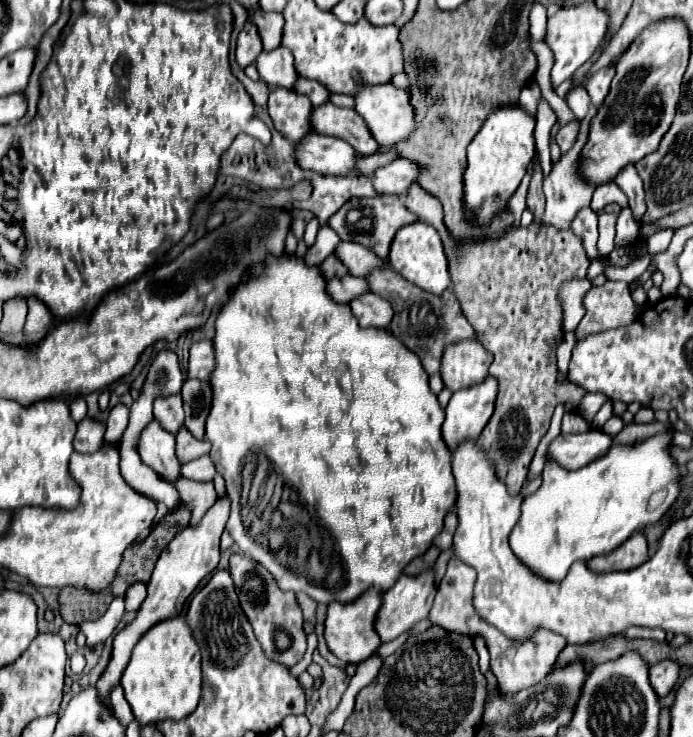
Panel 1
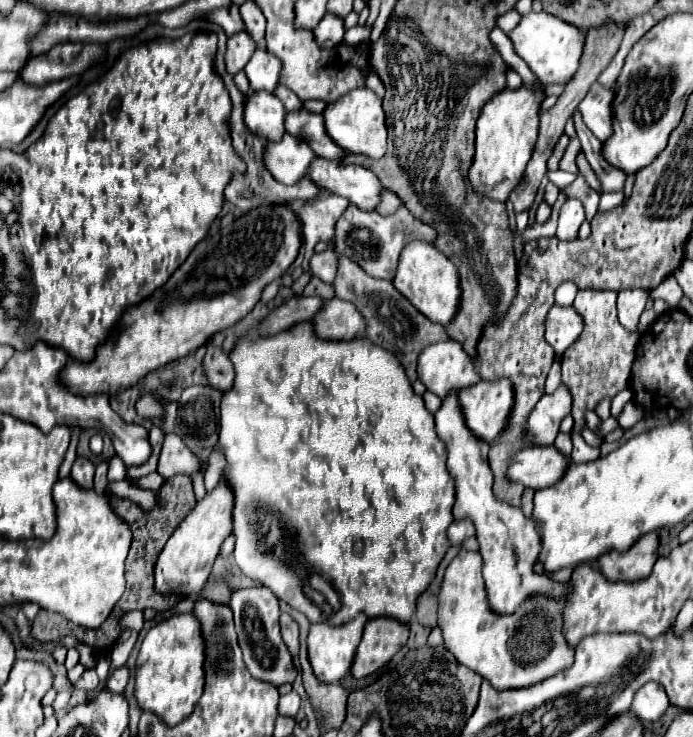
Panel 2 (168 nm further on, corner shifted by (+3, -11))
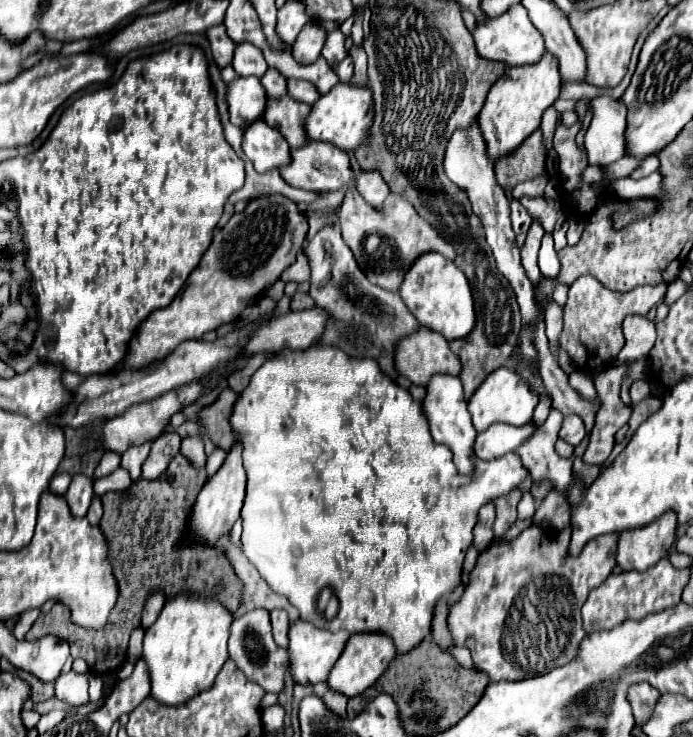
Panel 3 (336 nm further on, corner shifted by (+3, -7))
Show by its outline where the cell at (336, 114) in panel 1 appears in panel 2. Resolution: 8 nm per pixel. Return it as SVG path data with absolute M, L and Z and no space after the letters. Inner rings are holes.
M293 111L285 115L285 131L293 137L303 139L317 157L325 157L325 159L341 159L347 153L341 151L341 147L337 147L327 135L325 135L325 127L323 127L323 119L317 113L311 111Z

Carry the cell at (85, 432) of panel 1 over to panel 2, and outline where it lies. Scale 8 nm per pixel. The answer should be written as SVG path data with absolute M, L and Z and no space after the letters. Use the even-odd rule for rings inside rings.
M77 457L77 461L73 463L73 469L71 469L71 479L81 489L91 489L93 487L93 473L95 473L93 463L89 459Z

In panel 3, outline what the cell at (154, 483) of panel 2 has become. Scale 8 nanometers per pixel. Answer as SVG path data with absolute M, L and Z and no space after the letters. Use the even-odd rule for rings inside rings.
M119 467L111 475L95 481L95 493L103 495L107 491L125 491L125 487L131 487L131 485L133 485L133 481L129 479L129 473L123 467Z

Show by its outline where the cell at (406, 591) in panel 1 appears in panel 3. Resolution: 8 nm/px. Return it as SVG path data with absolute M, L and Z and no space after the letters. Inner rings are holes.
M355 633L349 637L339 661L331 669L327 683L333 691L339 691L347 697L355 697L363 693L369 685L373 685L383 675L383 671L389 667L395 655L397 651L395 651L395 643L391 637L381 635L381 633Z

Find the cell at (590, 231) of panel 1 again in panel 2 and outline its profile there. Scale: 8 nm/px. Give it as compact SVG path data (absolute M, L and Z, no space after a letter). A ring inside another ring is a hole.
M567 199L559 211L557 239L561 239L561 241L575 239L583 221L585 221L585 211L583 211L581 201L579 199Z

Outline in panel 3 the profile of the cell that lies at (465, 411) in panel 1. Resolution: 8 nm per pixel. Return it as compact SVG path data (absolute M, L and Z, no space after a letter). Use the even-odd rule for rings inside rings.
M509 365L499 367L497 371L489 373L487 379L475 389L471 399L467 401L469 413L473 417L473 425L477 431L485 431L491 423L509 423L509 425L523 425L533 417L533 409L539 397L531 391L529 383Z

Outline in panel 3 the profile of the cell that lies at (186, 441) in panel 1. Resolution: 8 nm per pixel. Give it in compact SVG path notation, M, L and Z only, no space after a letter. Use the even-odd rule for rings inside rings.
M163 433L161 439L155 439L153 441L153 447L151 447L151 453L143 465L143 473L141 477L143 479L157 479L165 473L165 469L169 467L171 459L181 451L181 437L177 433ZM145 467L147 467L147 473L145 475Z

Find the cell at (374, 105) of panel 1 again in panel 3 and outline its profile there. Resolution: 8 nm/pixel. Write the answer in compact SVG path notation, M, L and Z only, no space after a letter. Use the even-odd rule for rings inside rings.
M337 83L329 93L313 105L309 119L305 121L305 131L309 139L327 141L343 151L355 151L359 145L369 141L369 127L373 125L373 93L367 87L353 87Z

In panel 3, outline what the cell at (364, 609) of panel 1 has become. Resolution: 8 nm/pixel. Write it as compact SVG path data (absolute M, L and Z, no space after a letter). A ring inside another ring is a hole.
M297 621L291 629L289 629L289 659L291 659L291 675L297 683L301 685L315 685L319 681L325 681L329 677L329 671L333 669L333 665L337 663L345 643L349 639L349 631L325 631L325 629L317 629L313 623L309 621Z

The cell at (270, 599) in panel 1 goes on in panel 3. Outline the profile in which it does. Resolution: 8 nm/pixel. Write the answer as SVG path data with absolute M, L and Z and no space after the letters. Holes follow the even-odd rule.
M253 609L253 611L243 613L239 619L233 619L231 637L229 637L229 657L237 663L237 667L245 673L249 681L259 683L265 691L279 693L285 687L283 677L289 671L289 653L277 647L273 639L269 611Z

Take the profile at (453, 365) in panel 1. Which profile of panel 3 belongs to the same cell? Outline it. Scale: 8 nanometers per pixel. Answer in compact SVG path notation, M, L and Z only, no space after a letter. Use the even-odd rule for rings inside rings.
M421 327L421 331L415 331L409 337L403 337L397 343L395 359L397 359L395 361L397 371L407 379L411 379L415 385L427 385L433 375L461 375L461 361L451 351L447 339L427 327Z

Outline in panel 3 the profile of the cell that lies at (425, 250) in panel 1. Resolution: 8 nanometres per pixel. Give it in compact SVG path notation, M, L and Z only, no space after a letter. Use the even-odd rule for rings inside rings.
M427 251L427 255L419 255L411 263L399 287L399 295L423 327L441 333L447 341L465 337L475 325L475 307L467 277L451 259L445 259L437 251Z

